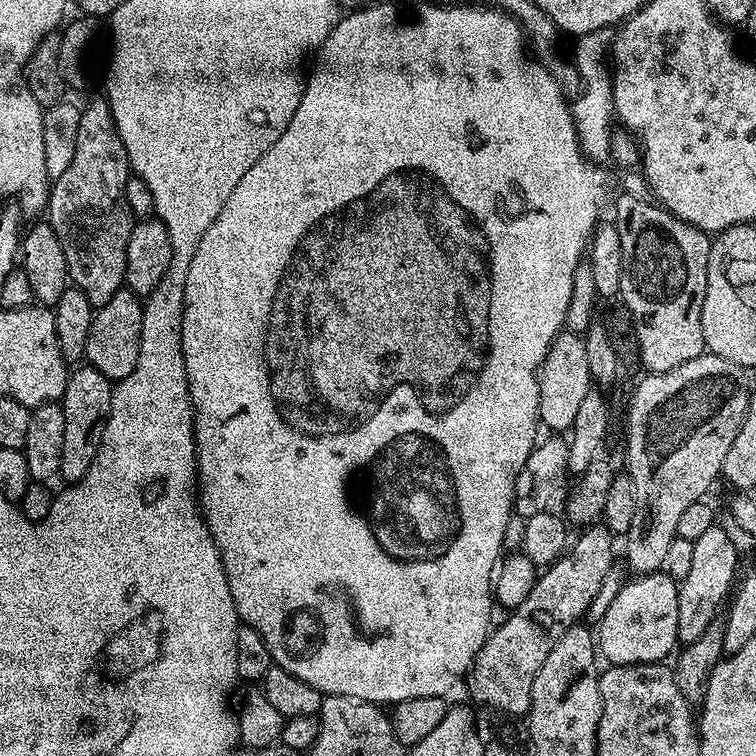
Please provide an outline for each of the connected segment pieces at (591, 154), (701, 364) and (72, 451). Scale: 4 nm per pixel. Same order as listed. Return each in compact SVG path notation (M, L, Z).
M603 28L602 30L594 30L577 37L573 43L575 46L572 64L579 74L578 93L580 92L580 96L576 100L573 99L570 107L580 148L590 162L596 156L600 156L603 162L606 162L611 157L614 109L611 105L612 78L608 65L608 53L613 38L613 31L609 28Z
M701 354L674 366L674 370L645 375L645 380L636 388L632 405L628 408L628 468L626 474L632 480L640 503L642 522L632 525L626 533L628 540L628 568L632 574L659 572L668 560L672 543L677 543L678 522L682 514L694 502L704 500L704 472L719 477L724 470L726 454L748 413L748 403L754 394L748 389L749 373L726 358Z
M76 366L69 371L62 397L66 430L62 430L62 462L58 473L59 479L68 480L64 482L80 480L86 470L90 470L90 462L94 462L94 454L98 454L98 446L102 442L102 434L110 414L113 387L113 381L91 366Z

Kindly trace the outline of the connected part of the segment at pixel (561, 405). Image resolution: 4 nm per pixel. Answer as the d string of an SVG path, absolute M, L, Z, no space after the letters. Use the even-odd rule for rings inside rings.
M561 330L552 339L552 345L540 361L538 373L540 424L543 427L553 428L556 431L553 433L556 434L567 433L572 428L572 423L577 417L579 408L581 408L582 398L586 398L586 394L593 387L593 384L590 364L587 361L584 336L578 332Z

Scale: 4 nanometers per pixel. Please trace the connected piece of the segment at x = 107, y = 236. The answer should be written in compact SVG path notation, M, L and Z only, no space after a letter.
M99 99L80 109L73 161L61 177L51 181L46 209L46 223L62 242L62 254L66 254L69 281L84 292L93 309L125 287L126 242L130 242L134 223L124 193L130 175L128 155L107 99Z

